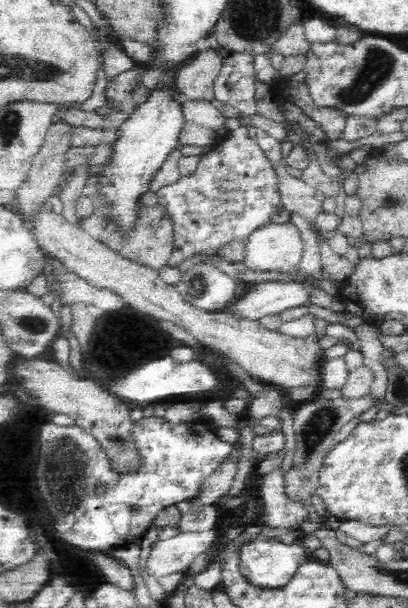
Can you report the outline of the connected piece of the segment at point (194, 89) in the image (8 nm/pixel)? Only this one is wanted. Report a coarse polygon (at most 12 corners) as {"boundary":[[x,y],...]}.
{"boundary":[[211,49],[174,73],[179,93],[209,101],[226,117],[238,117],[218,101],[213,83],[223,58]]}

